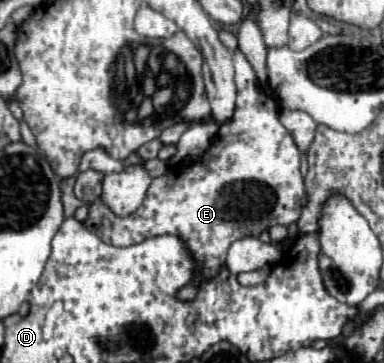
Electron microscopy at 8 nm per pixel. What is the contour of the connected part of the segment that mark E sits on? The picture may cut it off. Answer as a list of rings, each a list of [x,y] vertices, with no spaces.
[[[239,49],[233,55],[233,63],[235,63],[235,83],[237,83],[237,109],[235,109],[233,119],[219,129],[213,145],[205,151],[203,159],[195,163],[175,165],[163,177],[153,179],[147,191],[147,199],[143,201],[139,211],[135,211],[135,215],[117,217],[97,199],[95,203],[89,205],[89,217],[85,221],[85,227],[89,231],[95,231],[95,235],[99,235],[105,243],[109,241],[115,247],[141,243],[155,235],[179,235],[181,239],[185,239],[185,243],[191,247],[191,251],[205,265],[207,271],[199,271],[199,277],[195,279],[195,283],[179,291],[179,299],[183,301],[191,301],[195,297],[197,283],[201,277],[215,275],[219,265],[225,263],[227,251],[233,241],[247,235],[259,237],[261,231],[267,231],[273,225],[287,227],[295,223],[301,215],[301,197],[305,193],[303,177],[299,171],[301,153],[295,147],[289,131],[279,121],[277,101],[259,87],[259,81],[251,63],[245,59],[245,55]]]

